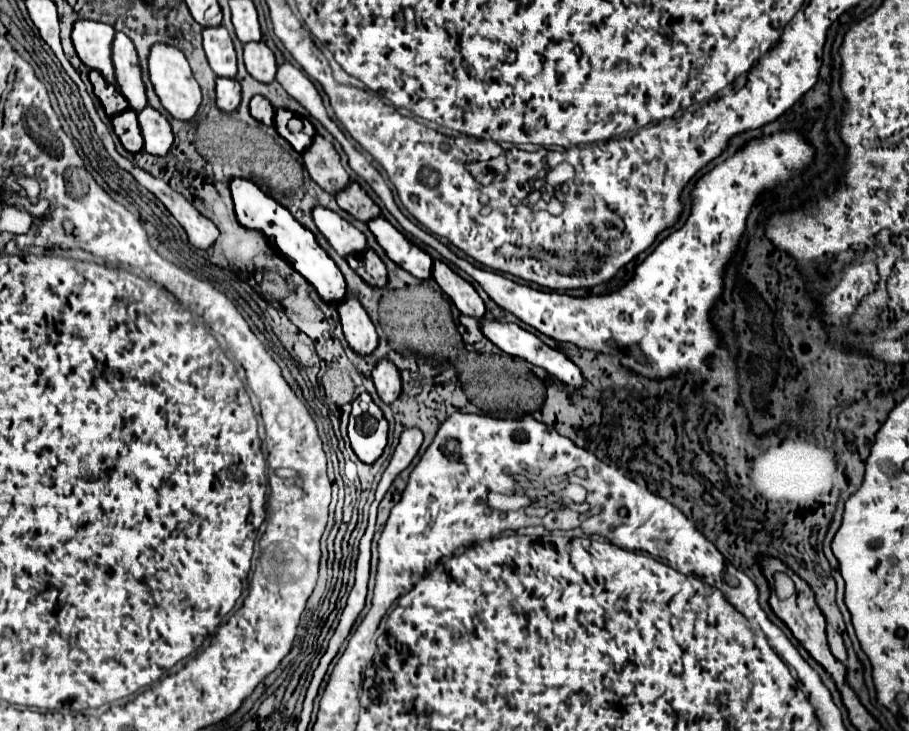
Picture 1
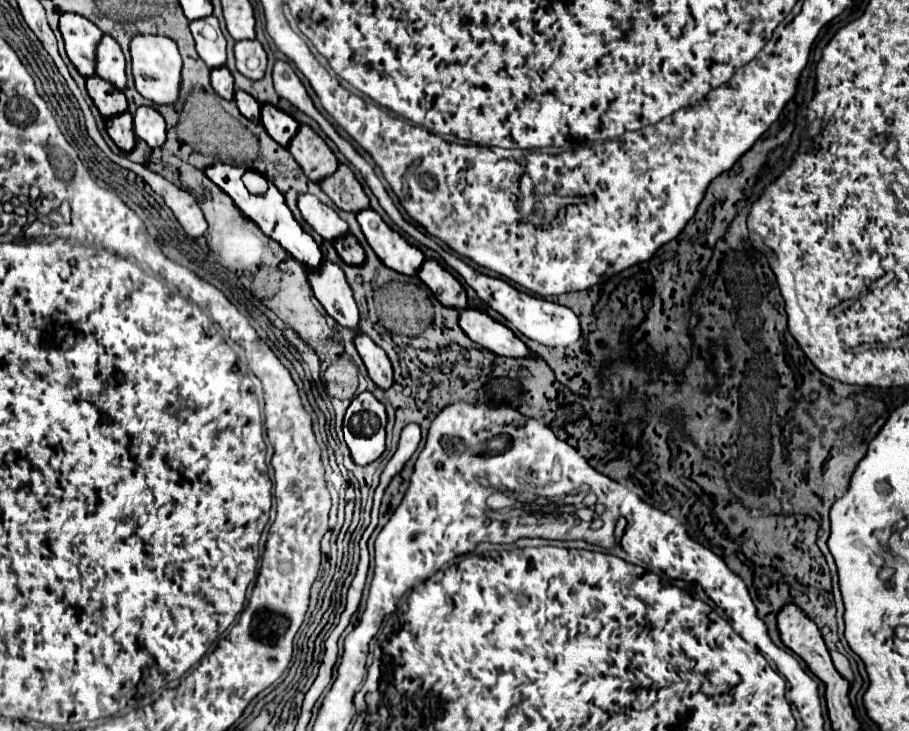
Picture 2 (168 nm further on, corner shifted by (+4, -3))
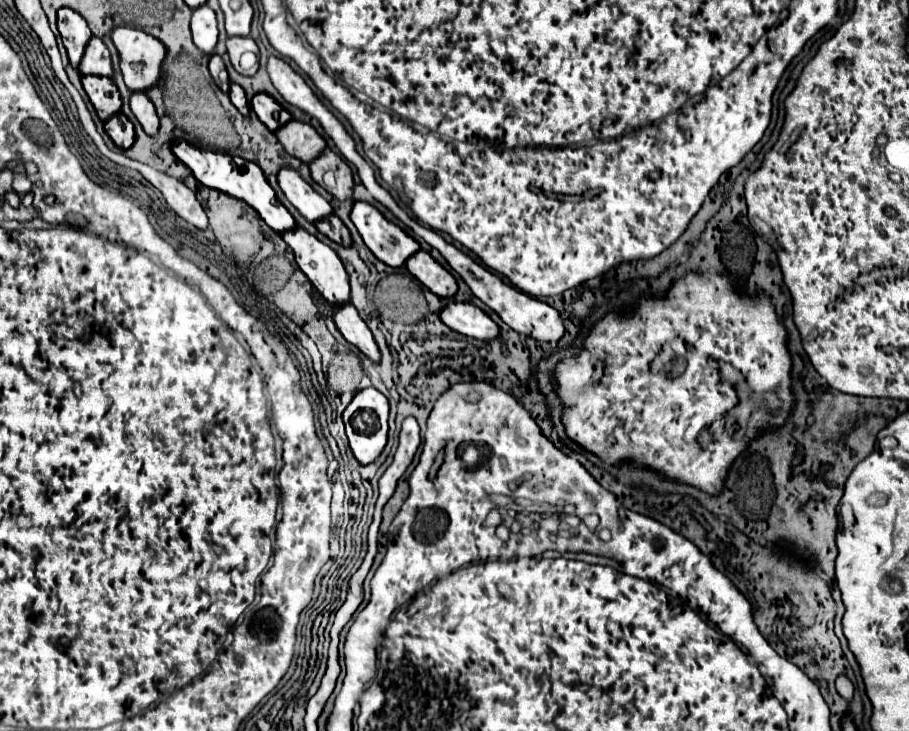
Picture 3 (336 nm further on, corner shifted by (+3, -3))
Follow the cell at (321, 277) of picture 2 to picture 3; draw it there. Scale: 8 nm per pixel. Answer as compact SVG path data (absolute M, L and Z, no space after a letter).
M297 227L295 231L283 233L283 239L285 239L285 243L293 249L295 261L297 261L299 269L307 275L307 279L313 283L313 287L321 293L321 297L323 297L331 307L343 307L343 305L347 305L347 301L351 301L351 297L349 297L349 293L351 293L351 291L349 291L349 275L347 275L343 263L341 263L341 259L337 257L337 253L335 253L329 245L321 243L315 235L307 233L307 231L301 229L301 227Z

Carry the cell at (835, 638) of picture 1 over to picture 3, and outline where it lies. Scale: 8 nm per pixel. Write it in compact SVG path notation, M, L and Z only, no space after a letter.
M841 673L839 677L837 677L837 691L845 697L845 699L851 699L853 697L853 693L855 693L855 685L851 683L851 679L845 675L845 673Z

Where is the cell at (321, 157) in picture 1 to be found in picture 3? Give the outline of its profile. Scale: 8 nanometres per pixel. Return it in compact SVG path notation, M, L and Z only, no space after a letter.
M295 119L283 125L275 135L285 147L285 151L303 163L315 161L327 147L325 139L311 125L295 121Z

